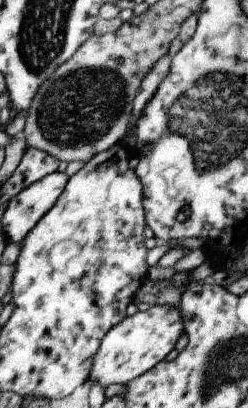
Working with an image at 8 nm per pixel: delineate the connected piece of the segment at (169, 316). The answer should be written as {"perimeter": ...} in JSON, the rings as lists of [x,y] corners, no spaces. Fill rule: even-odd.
{"perimeter":[[[152,306],[146,312],[138,312],[124,319],[108,331],[100,343],[101,347],[96,353],[89,380],[104,388],[114,384],[126,387],[129,382],[140,378],[164,362],[168,353],[174,351],[182,333],[185,333],[184,321],[179,308]]]}

